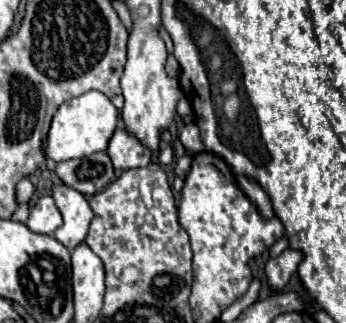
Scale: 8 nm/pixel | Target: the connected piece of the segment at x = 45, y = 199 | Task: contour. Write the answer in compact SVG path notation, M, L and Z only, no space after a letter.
M42 196L30 208L30 216L28 216L26 226L38 234L54 234L56 228L62 226L62 216L60 216L52 196Z

